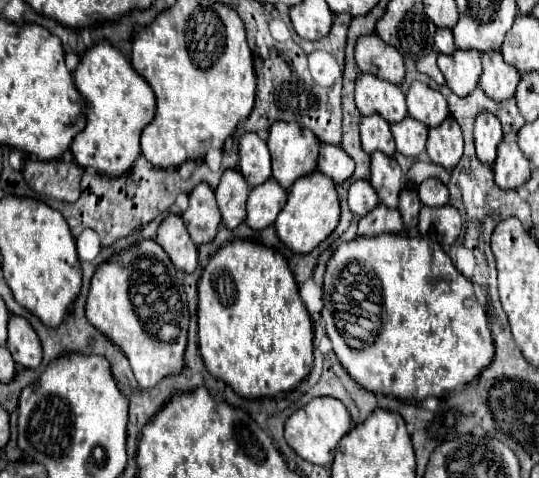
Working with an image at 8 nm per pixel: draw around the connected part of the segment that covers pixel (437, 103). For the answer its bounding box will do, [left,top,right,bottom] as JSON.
[405,81,449,127]

